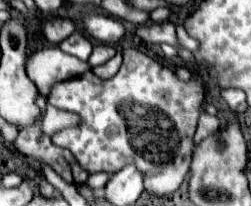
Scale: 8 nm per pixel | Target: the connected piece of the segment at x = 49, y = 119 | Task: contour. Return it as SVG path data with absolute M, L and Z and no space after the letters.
M46 105L46 111L42 115L42 129L46 131L46 135L54 135L56 131L64 129L64 127L72 127L72 125L80 125L80 117L78 115L72 115L68 111L62 111L62 109L56 109L52 105Z

